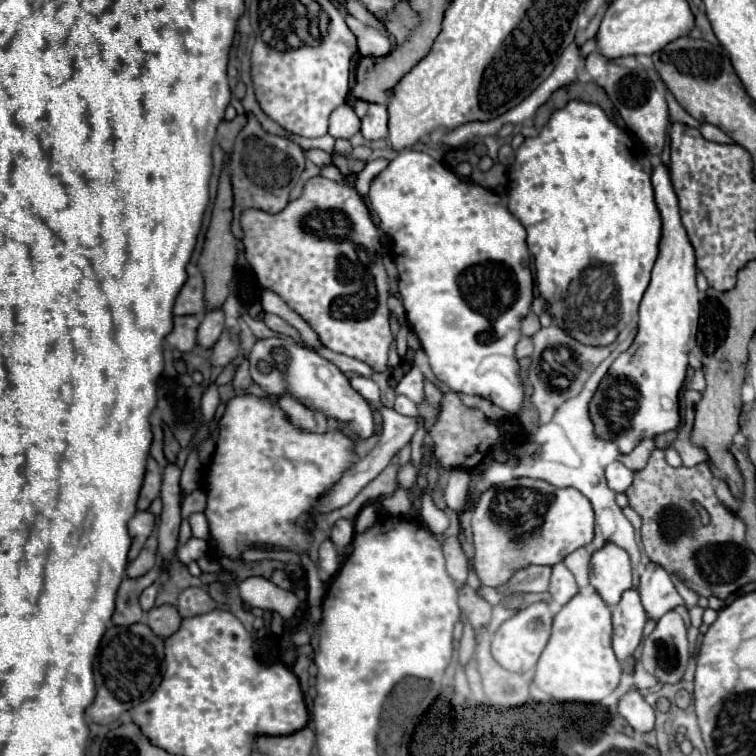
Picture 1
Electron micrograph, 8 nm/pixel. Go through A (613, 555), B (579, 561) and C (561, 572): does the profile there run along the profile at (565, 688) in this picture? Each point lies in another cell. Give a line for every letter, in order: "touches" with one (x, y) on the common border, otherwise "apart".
A: touches (596, 590)
B: touches (587, 580)
C: touches (572, 596)

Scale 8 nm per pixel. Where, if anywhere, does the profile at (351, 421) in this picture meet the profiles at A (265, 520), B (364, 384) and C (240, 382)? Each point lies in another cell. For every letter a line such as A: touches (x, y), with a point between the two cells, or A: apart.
A: touches (347, 433)
B: touches (357, 391)
C: touches (248, 368)

